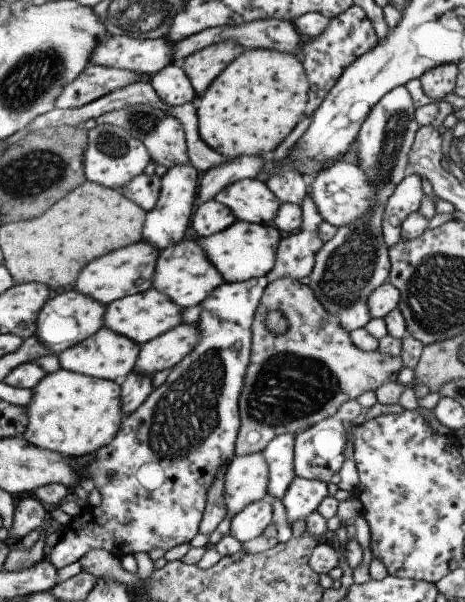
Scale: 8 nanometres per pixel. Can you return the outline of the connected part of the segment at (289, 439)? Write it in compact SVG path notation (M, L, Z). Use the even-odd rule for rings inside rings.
M295 433L279 435L263 451L271 465L269 494L280 501L284 499L294 478L298 477L295 470L295 439L297 435Z

